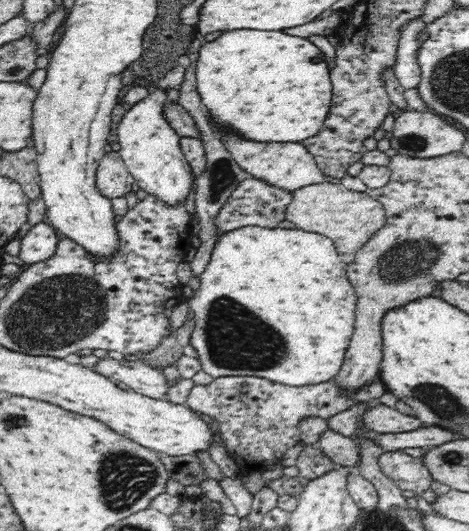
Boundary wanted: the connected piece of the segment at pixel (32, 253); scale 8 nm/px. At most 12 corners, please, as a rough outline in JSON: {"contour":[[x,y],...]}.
{"contour":[[47,221],[30,227],[19,257],[26,266],[56,253],[60,235]]}

